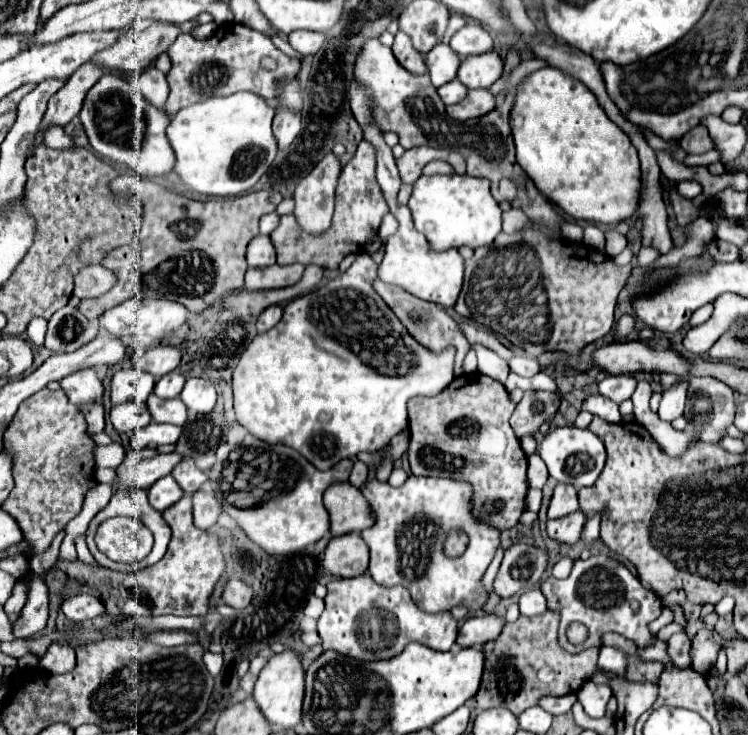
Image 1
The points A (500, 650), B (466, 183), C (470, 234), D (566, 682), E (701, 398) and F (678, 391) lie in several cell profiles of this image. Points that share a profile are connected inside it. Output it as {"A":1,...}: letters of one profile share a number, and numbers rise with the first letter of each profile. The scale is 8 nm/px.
{"A":1,"B":2,"C":2,"D":1,"E":3,"F":4}

